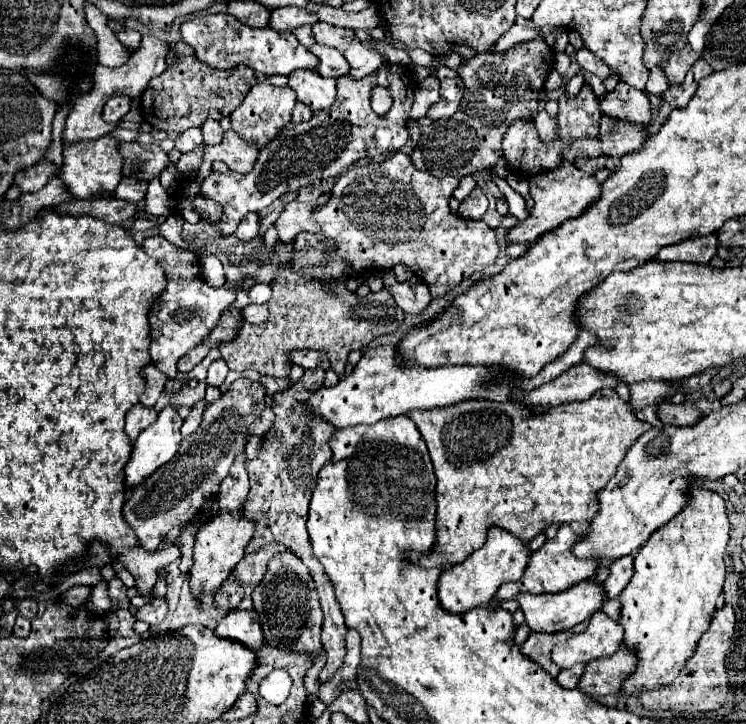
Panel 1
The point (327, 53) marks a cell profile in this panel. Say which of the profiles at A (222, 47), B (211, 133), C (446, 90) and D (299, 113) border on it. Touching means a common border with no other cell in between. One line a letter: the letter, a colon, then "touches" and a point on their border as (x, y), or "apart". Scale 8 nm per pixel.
A: touches (316, 58)
B: apart
C: apart
D: apart

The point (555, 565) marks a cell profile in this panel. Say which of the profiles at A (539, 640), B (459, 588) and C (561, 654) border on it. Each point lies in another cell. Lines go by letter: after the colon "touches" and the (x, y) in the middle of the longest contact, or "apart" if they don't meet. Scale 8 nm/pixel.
A: apart
B: touches (515, 580)
C: apart

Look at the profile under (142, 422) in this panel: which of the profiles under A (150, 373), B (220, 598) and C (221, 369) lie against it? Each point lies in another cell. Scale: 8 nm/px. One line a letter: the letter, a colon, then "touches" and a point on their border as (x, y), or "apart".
A: touches (145, 406)
B: apart
C: apart

